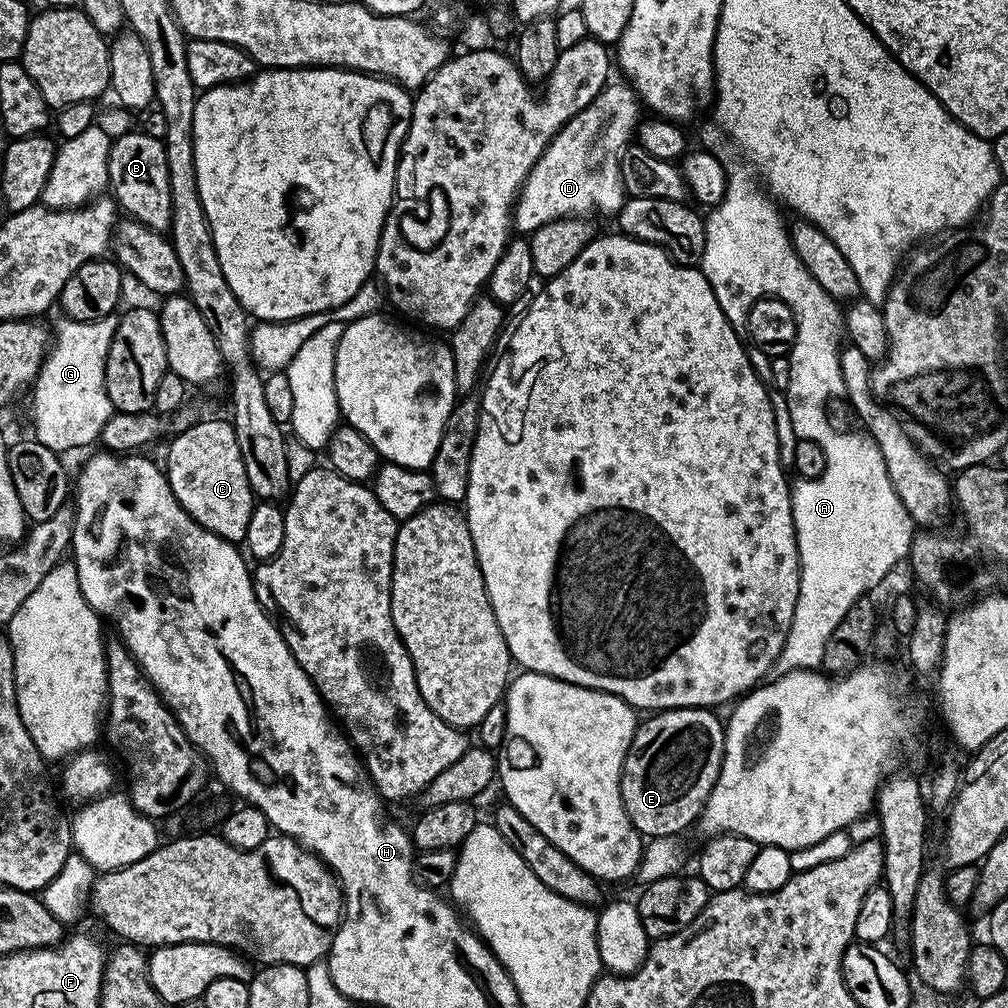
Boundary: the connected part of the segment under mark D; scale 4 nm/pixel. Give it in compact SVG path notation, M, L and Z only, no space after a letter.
M609 82L602 91L572 120L567 120L560 133L548 144L547 150L534 162L530 174L520 188L516 207L512 214L515 231L520 234L537 232L542 226L561 218L592 218L595 212L600 216L615 217L624 205L626 193L620 169L620 158L625 148L633 143L641 123L642 101L632 85L627 82Z

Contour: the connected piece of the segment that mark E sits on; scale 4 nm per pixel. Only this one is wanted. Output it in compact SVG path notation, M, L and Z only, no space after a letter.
M670 708L657 711L641 723L632 735L632 745L620 771L620 793L630 822L641 837L679 836L700 819L700 811L714 790L714 782L724 761L724 729L715 711L707 708Z

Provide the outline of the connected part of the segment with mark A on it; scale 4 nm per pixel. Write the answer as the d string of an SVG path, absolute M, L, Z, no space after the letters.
M730 186L724 195L724 203L717 204L715 208L707 213L704 221L704 229L706 230L706 250L702 254L698 265L704 277L710 282L710 286L714 290L714 298L718 298L718 306L722 306L722 314L726 314L726 318L730 322L730 326L737 330L744 330L748 327L748 315L754 306L754 302L763 300L766 296L775 296L777 300L786 302L786 306L790 306L790 310L796 316L796 341L792 347L792 351L788 356L790 362L790 382L786 389L788 395L788 420L792 423L793 437L796 440L809 440L810 442L818 442L818 446L822 446L822 454L826 454L826 470L822 470L822 474L816 480L797 479L791 485L792 493L792 517L794 518L794 526L796 527L796 545L800 551L800 597L798 598L798 606L794 610L794 622L790 626L790 634L786 638L784 648L780 652L780 656L776 659L774 668L777 673L797 672L799 668L810 668L813 670L819 669L822 665L822 654L826 650L826 638L830 638L830 634L834 634L834 630L838 626L838 622L842 622L842 618L846 618L846 610L850 610L850 606L854 606L856 600L861 599L871 590L875 584L880 584L888 576L888 571L899 562L900 559L907 557L912 550L912 538L914 535L914 523L906 506L902 506L902 502L898 498L898 494L894 490L894 486L890 482L890 474L886 474L886 462L882 458L882 454L878 450L878 446L872 441L871 436L863 431L857 432L836 432L834 425L828 421L828 412L824 409L824 403L827 400L832 400L835 396L838 398L844 396L844 382L842 380L842 366L840 365L840 354L842 351L842 343L840 344L840 336L842 340L842 308L837 301L832 299L832 296L826 292L811 276L810 272L803 265L802 260L795 253L795 248L792 245L792 240L789 236L789 225L784 225L784 220L780 217L780 212L776 209L776 204L763 192L760 188L736 188Z

